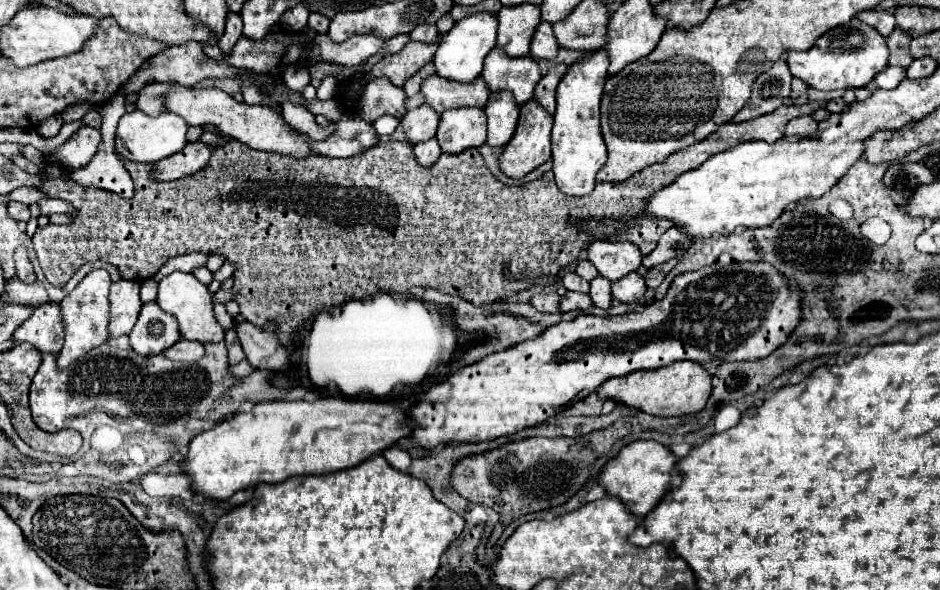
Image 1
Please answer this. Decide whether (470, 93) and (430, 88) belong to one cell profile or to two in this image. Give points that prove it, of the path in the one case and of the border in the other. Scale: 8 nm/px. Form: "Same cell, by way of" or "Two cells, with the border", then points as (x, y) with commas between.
Same cell, by way of (450, 95)

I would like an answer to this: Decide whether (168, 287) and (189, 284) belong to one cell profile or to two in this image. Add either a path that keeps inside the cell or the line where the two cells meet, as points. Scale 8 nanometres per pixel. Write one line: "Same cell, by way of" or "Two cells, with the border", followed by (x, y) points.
Same cell, by way of (178, 285)

